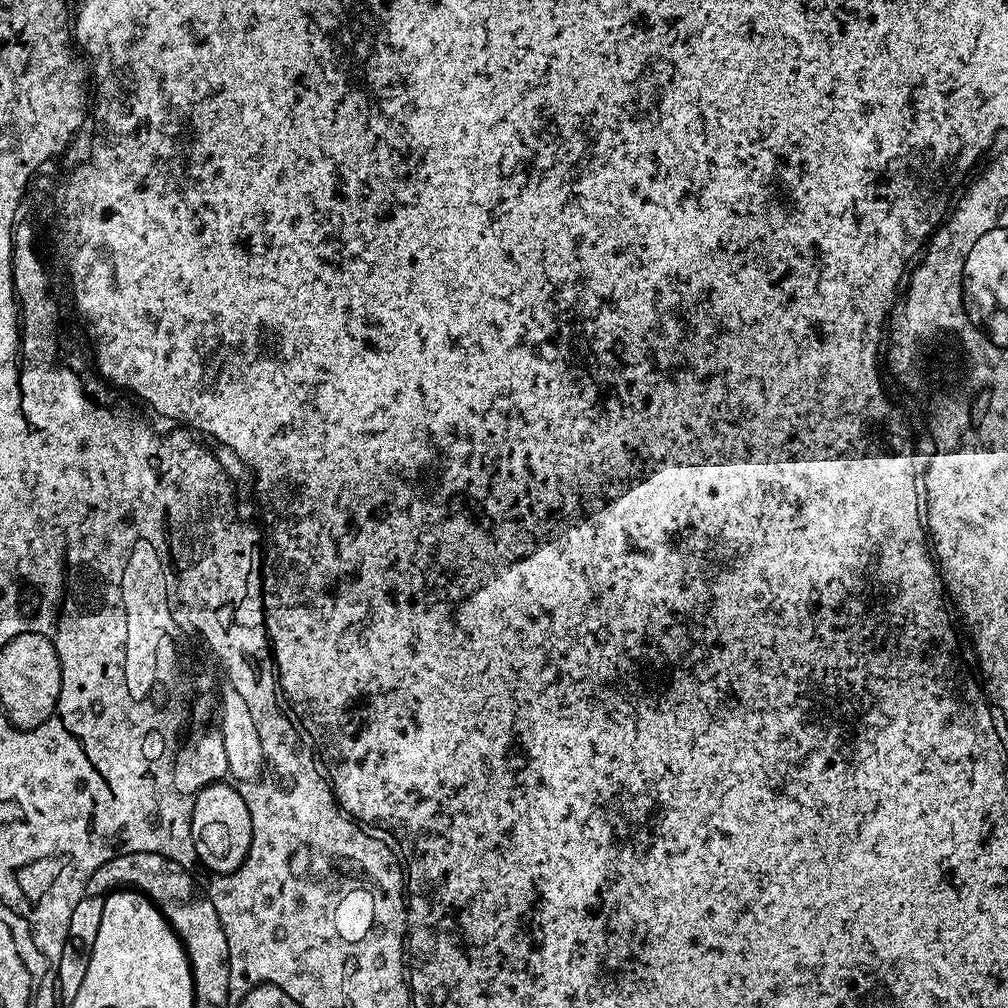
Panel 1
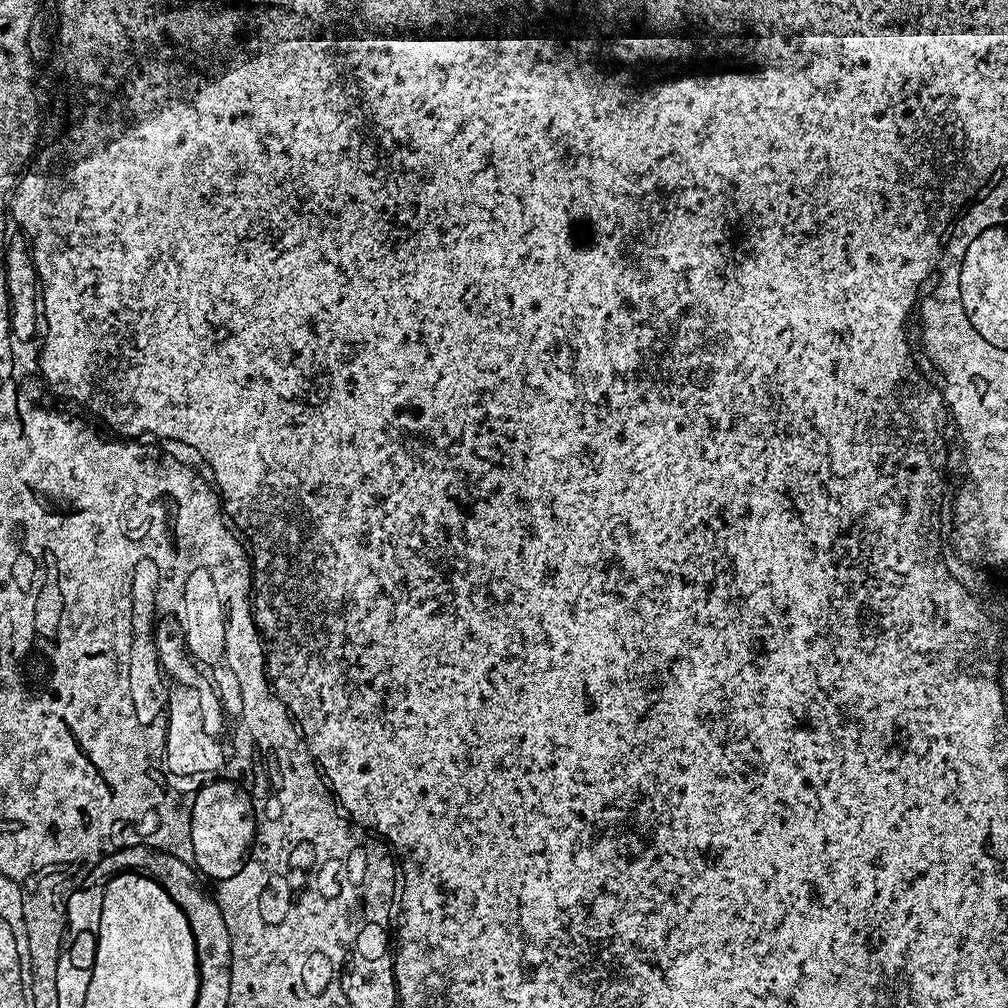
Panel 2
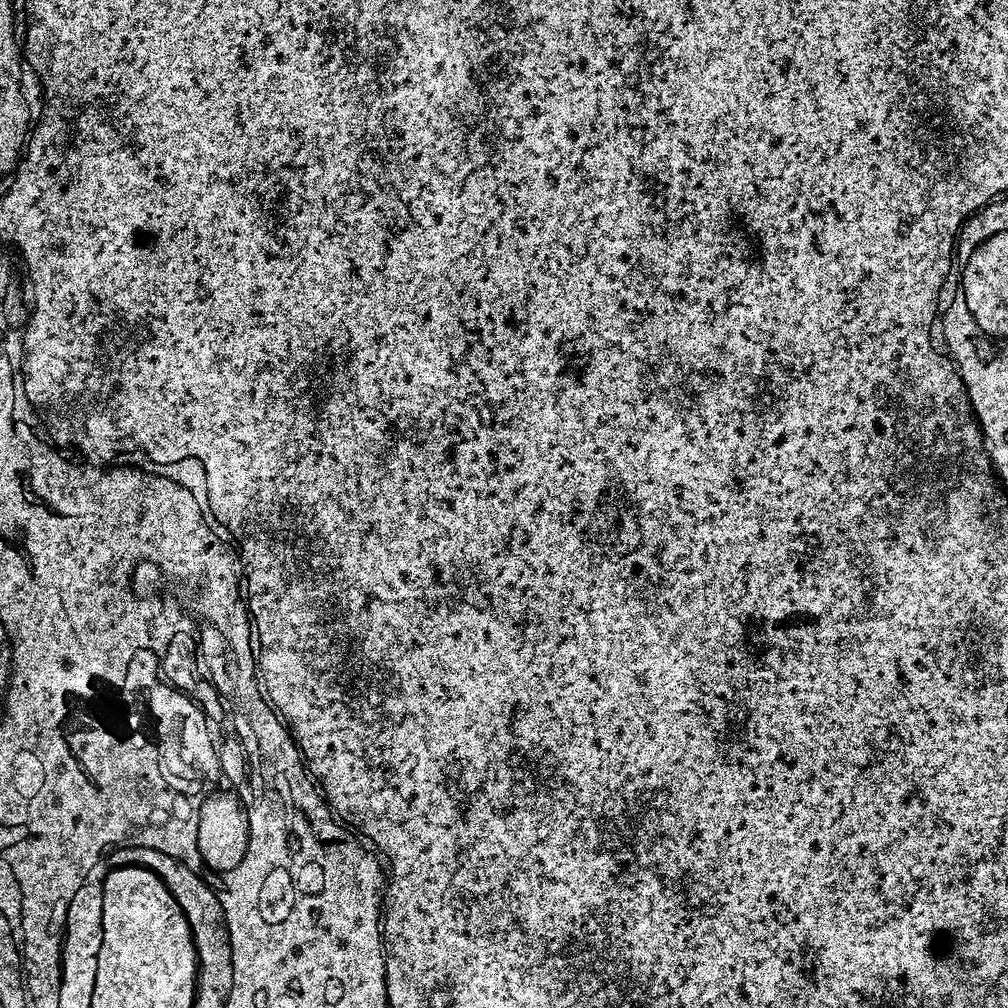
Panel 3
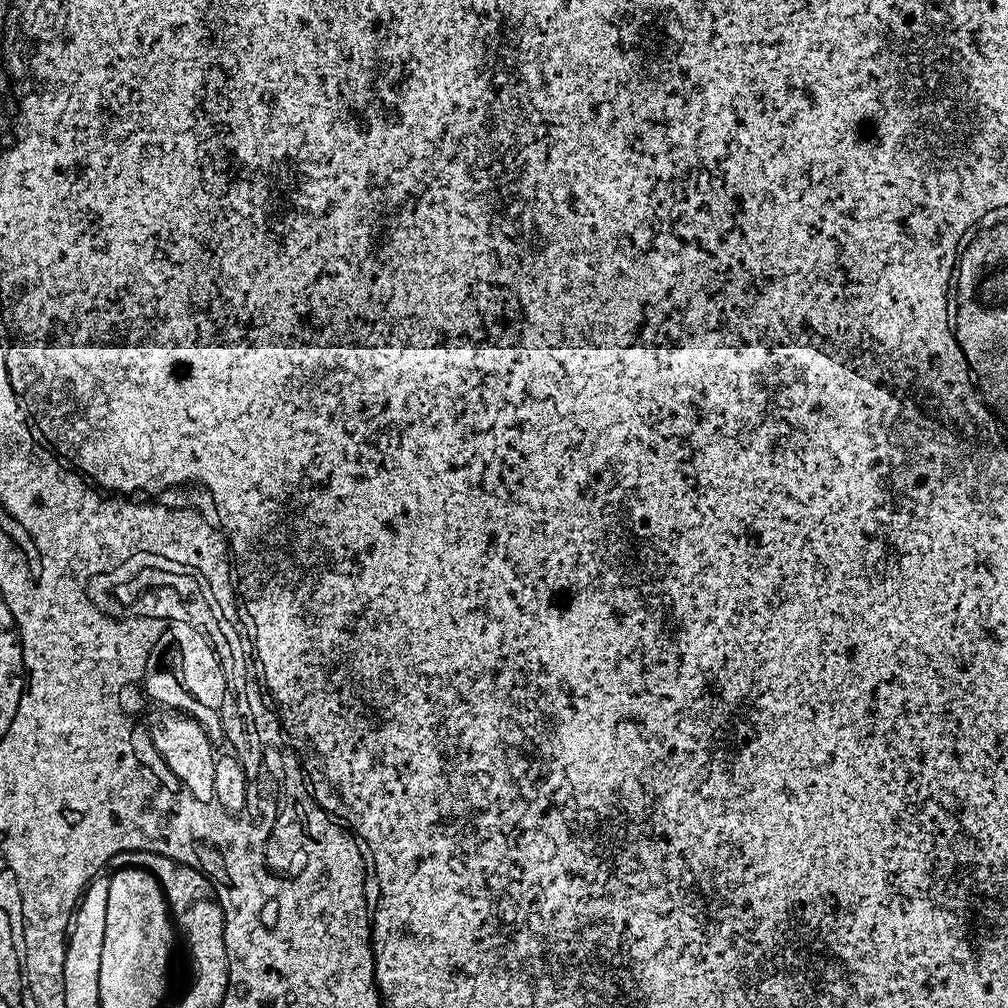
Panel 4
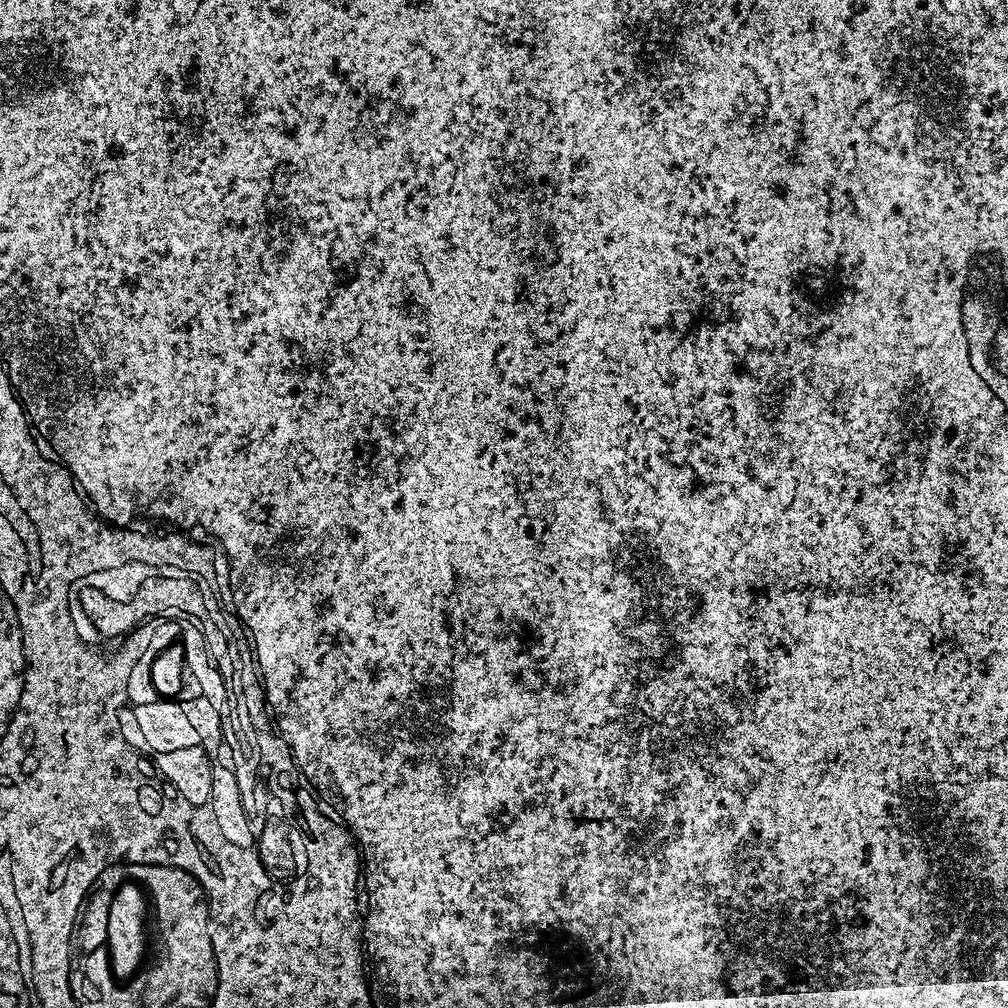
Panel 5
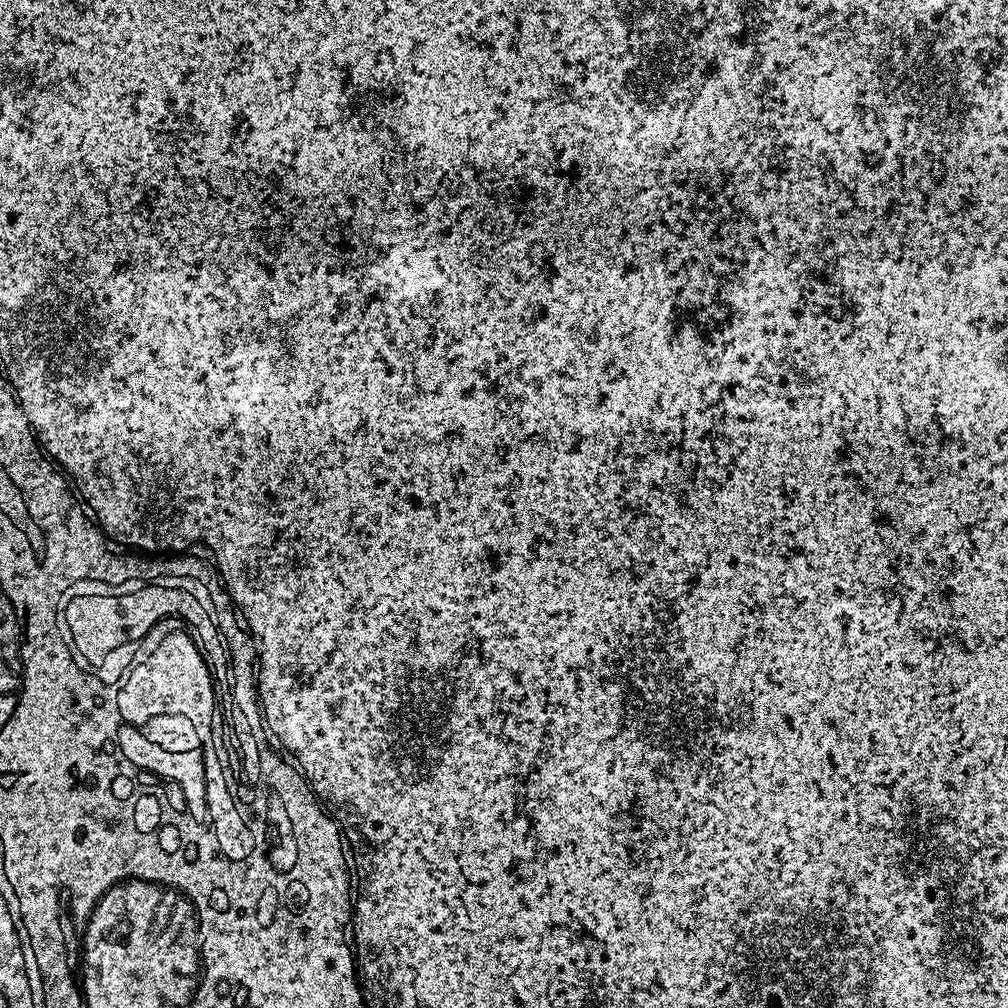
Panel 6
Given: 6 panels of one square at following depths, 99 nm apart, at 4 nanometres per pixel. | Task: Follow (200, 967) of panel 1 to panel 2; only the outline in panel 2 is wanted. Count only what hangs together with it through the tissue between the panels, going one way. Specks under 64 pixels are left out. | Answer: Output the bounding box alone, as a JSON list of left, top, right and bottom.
[90,846,232,992]

